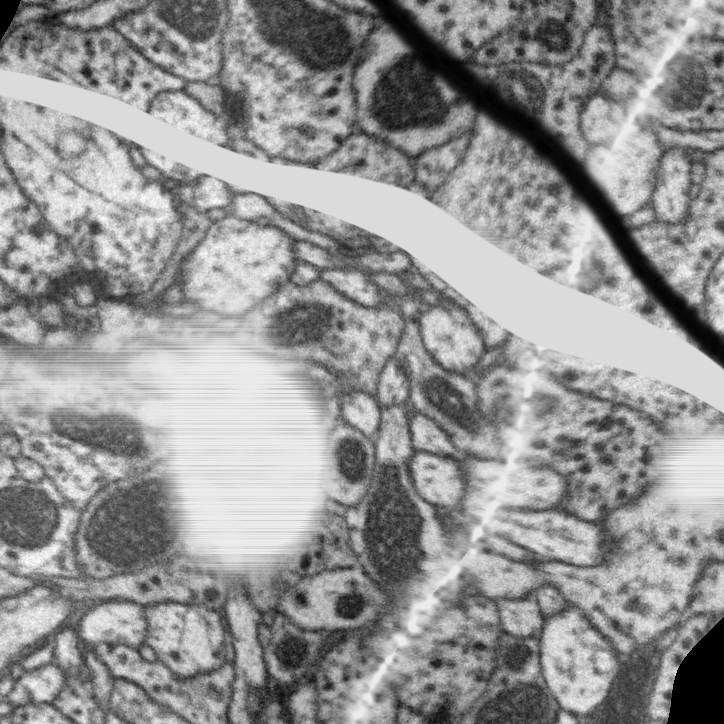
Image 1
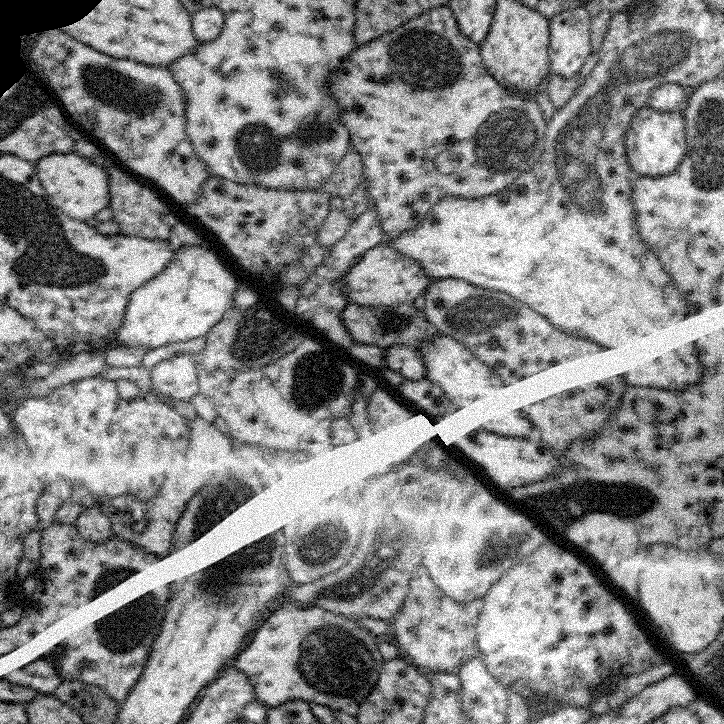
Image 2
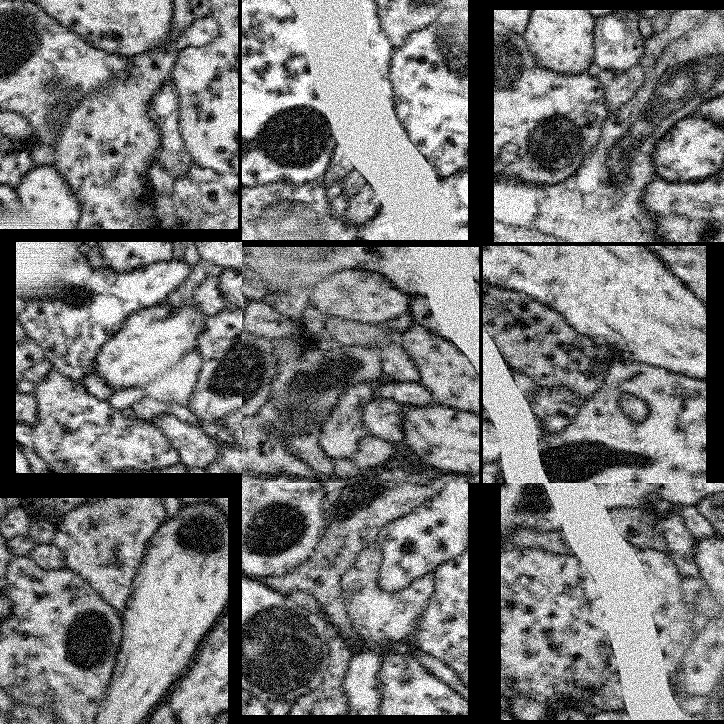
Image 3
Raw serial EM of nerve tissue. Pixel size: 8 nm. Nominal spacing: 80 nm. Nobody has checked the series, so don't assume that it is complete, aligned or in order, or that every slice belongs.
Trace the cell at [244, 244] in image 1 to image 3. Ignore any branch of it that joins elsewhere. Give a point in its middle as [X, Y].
[156, 339]

